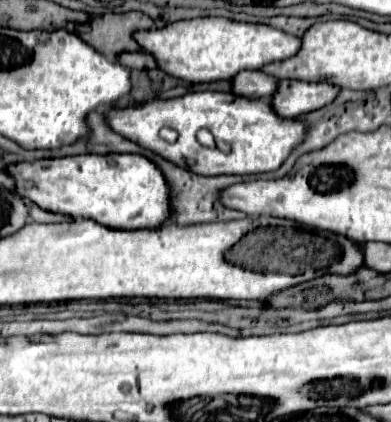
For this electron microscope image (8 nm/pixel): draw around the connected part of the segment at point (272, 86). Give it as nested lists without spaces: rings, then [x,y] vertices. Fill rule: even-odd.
[[[244,71],[232,79],[232,93],[238,97],[270,99],[276,91],[278,79],[262,71]]]

